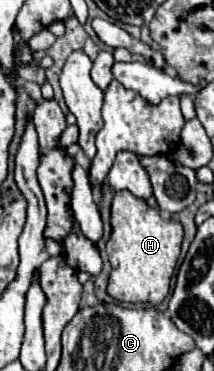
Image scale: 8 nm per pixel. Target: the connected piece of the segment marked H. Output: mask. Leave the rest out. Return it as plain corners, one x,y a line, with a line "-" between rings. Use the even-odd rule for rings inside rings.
119,191
111,205
111,237
107,241
111,275
107,283
107,295
121,303
159,305
169,293
181,243
181,223
173,219
161,219
159,211
147,207
143,199
133,197
129,191

